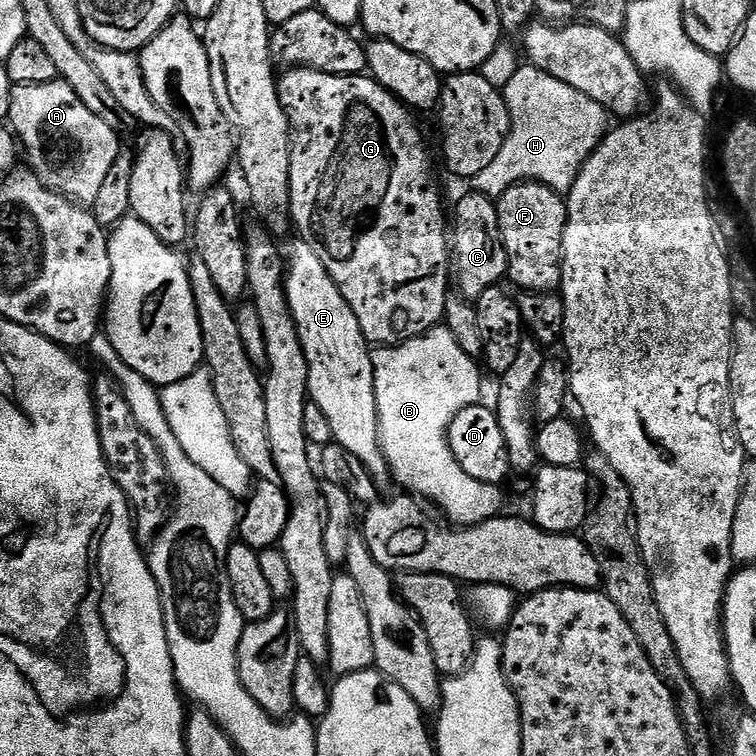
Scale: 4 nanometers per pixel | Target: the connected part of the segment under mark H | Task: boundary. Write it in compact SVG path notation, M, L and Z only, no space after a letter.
M529 64L517 67L513 78L510 78L510 82L502 90L502 95L507 110L511 114L512 128L494 161L490 162L490 165L486 166L481 174L472 178L473 189L493 200L498 200L510 186L533 182L544 184L556 192L566 194L577 180L590 154L607 133L608 113L586 94L579 93L574 87L560 82L553 75L546 74L540 68Z

